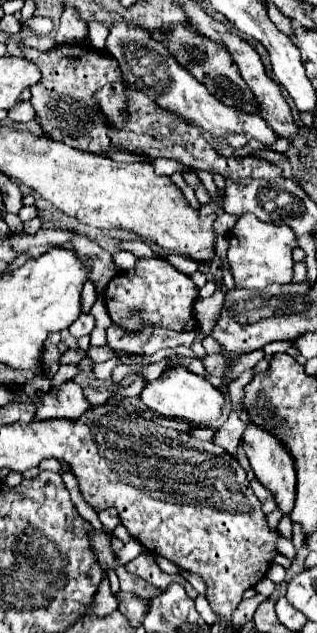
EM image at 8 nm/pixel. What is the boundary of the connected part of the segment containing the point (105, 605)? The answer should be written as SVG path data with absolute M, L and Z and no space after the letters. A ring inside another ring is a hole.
M104 577L104 581L100 583L98 593L96 593L90 609L86 611L86 615L88 615L88 617L92 617L92 615L96 615L96 617L106 617L106 615L110 615L110 613L116 609L116 605L118 605L118 603L116 603L116 597L114 597L114 593L112 593L112 589L110 589L110 581L108 581L108 577Z

